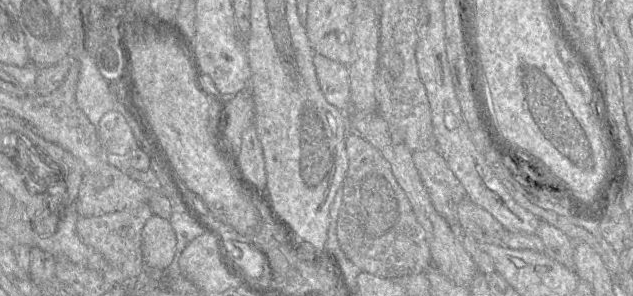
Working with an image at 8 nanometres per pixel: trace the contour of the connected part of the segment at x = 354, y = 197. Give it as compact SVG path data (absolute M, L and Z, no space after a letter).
M357 133L347 135L345 150L348 169L341 186L343 195L336 226L341 250L359 269L380 277L424 273L431 265L430 249L390 164Z

